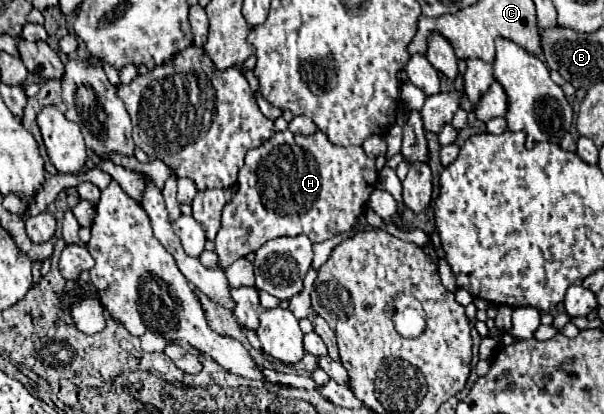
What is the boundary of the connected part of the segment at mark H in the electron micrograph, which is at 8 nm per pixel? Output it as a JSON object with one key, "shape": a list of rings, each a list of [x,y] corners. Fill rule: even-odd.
{"shape":[[[276,132],[274,138],[246,154],[246,164],[238,176],[238,192],[230,204],[222,210],[222,228],[216,236],[216,254],[222,268],[228,268],[238,258],[246,258],[250,252],[256,252],[264,242],[280,236],[300,236],[306,234],[312,242],[330,240],[344,230],[352,228],[358,216],[366,210],[366,200],[378,181],[378,171],[374,158],[366,156],[360,146],[332,146],[324,132],[304,138],[304,148],[296,142],[292,132]],[[266,202],[278,204],[278,214],[274,208],[268,208]]]}

